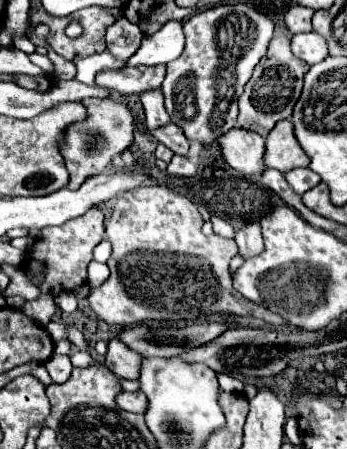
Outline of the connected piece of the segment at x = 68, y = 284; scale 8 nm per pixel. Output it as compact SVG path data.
M91 208L83 216L77 216L73 220L67 220L63 226L47 226L43 228L45 240L39 242L39 246L27 256L29 270L47 270L47 278L41 286L41 298L25 302L23 314L35 320L41 326L47 326L51 322L51 316L55 314L55 296L61 290L73 290L75 286L81 286L87 282L87 266L93 260L93 248L103 240L105 226L103 226L103 214L99 208Z

